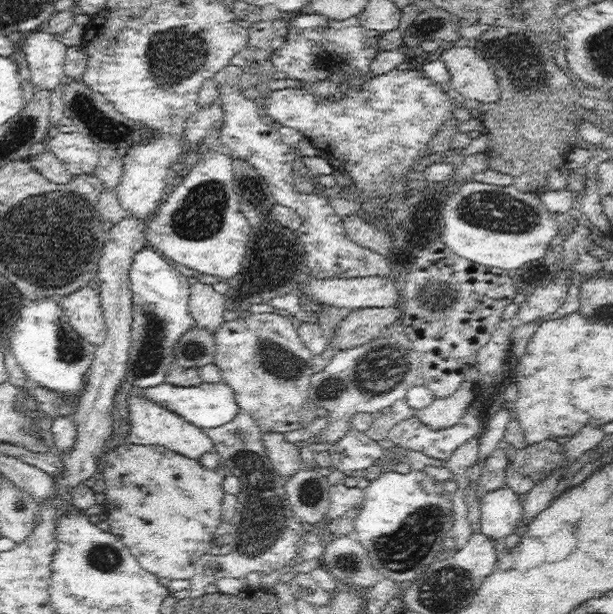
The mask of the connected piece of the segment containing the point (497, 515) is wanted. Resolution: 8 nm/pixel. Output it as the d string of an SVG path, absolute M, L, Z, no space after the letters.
M505 485L480 498L481 533L493 541L503 541L522 519L518 494Z

